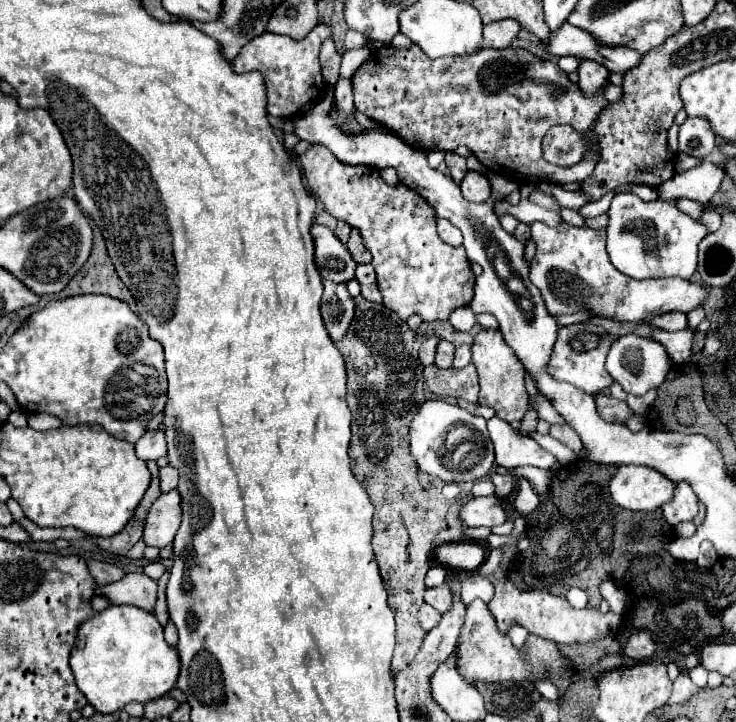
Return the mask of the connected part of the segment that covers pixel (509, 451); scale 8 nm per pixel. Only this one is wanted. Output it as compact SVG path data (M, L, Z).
M500 417L488 419L488 431L496 449L496 463L502 467L520 467L534 465L540 469L550 469L556 463L556 457L542 449L534 439L520 437L510 425Z

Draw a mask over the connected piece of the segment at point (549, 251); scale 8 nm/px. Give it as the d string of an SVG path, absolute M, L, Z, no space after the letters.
M562 221L558 227L546 227L544 223L532 223L532 241L536 243L536 255L530 261L530 279L532 283L542 291L542 297L546 301L546 307L550 315L570 315L576 313L584 307L592 309L594 315L600 317L614 317L618 321L650 321L658 315L670 313L670 311L682 311L688 313L696 307L702 307L708 299L708 289L700 283L692 283L680 277L670 277L670 279L646 279L646 281L636 281L624 273L620 273L610 261L608 261L608 251L604 245L604 233L606 229L586 229L586 227L574 227L566 221Z

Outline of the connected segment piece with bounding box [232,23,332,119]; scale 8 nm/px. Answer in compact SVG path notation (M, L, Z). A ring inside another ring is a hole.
M326 23L316 25L302 41L266 31L260 37L252 39L248 45L244 45L240 55L232 61L232 69L236 73L246 73L252 69L264 73L268 87L268 113L272 117L292 119L296 113L300 113L304 105L318 101L320 95L324 93L324 79L322 79L318 51L322 43L330 37L332 37L332 27Z

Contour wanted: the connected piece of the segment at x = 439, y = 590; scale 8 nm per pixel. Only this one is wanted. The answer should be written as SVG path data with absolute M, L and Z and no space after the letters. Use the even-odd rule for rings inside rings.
M440 585L440 587L432 587L426 591L426 603L430 603L432 607L436 607L440 613L444 613L444 609L448 605L452 605L452 597L450 597L450 591L446 585Z

